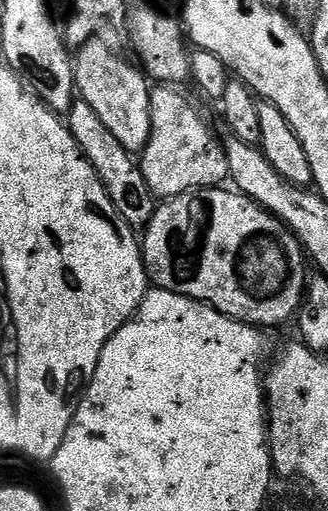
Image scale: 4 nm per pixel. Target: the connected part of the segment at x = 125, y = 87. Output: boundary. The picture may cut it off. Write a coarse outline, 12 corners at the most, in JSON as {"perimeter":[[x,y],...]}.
{"perimeter":[[102,38],[77,49],[77,95],[132,154],[152,134],[151,81]]}

